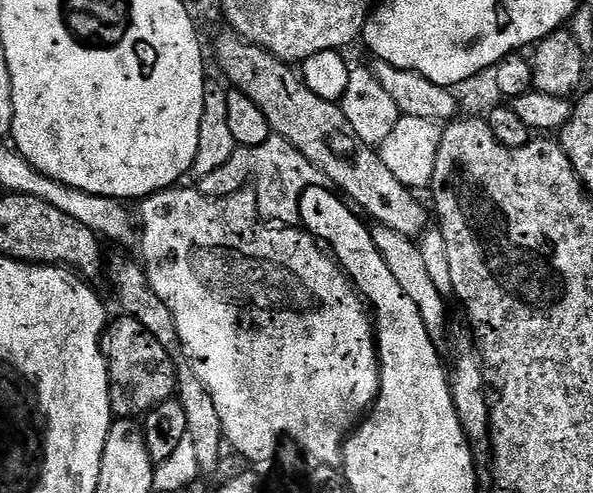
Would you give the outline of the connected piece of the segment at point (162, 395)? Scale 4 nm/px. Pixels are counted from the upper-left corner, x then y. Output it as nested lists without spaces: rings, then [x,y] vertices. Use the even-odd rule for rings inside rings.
[[[119,315],[116,321],[114,318],[108,324],[103,335],[103,355],[107,358],[109,371],[111,412],[116,418],[142,418],[150,409],[156,409],[176,396],[173,359],[165,355],[165,347],[161,347],[161,343],[157,343],[137,319]]]

